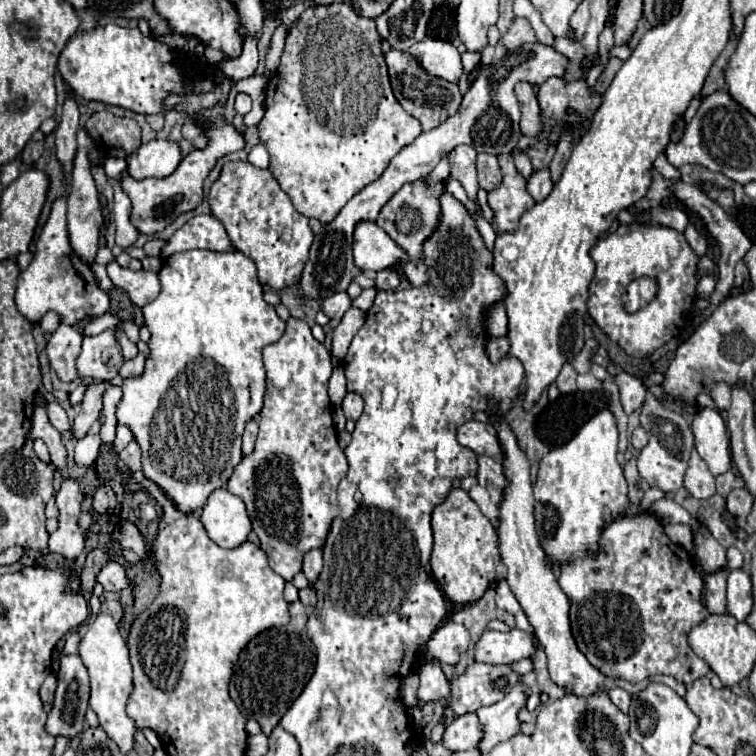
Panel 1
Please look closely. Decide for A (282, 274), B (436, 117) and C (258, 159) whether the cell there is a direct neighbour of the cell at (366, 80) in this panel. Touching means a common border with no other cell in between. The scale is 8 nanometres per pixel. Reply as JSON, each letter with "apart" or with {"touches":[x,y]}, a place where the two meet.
{"A":{"touches":[286,194]},"B":{"touches":[397,99]},"C":{"touches":[268,153]}}

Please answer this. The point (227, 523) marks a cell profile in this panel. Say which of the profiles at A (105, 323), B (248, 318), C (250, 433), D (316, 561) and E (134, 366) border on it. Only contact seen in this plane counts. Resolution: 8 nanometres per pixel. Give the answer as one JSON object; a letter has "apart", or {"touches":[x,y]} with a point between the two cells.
{"A":"apart","B":{"touches":[210,493]},"C":"apart","D":"apart","E":"apart"}

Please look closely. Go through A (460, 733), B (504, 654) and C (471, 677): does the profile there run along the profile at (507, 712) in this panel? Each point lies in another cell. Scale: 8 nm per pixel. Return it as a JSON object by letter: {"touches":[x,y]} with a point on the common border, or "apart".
{"A":{"touches":[482,727]},"B":"apart","C":{"touches":[498,700]}}

